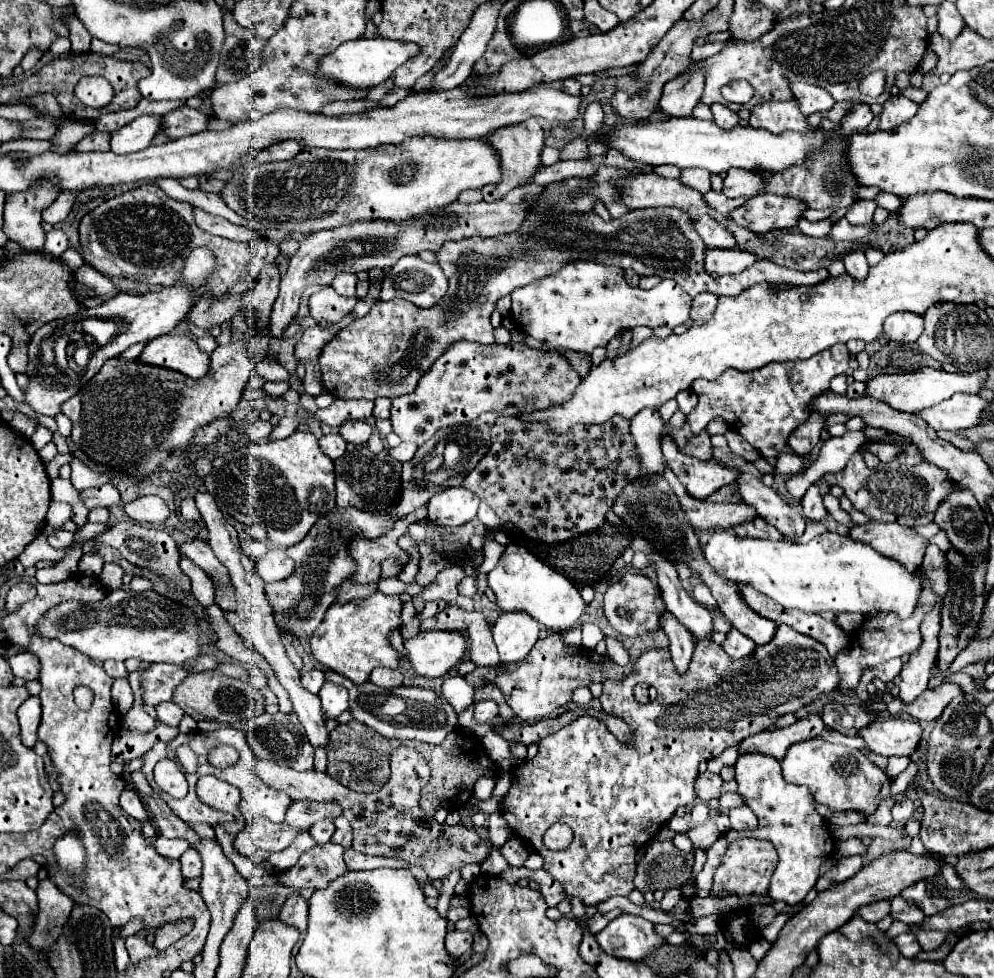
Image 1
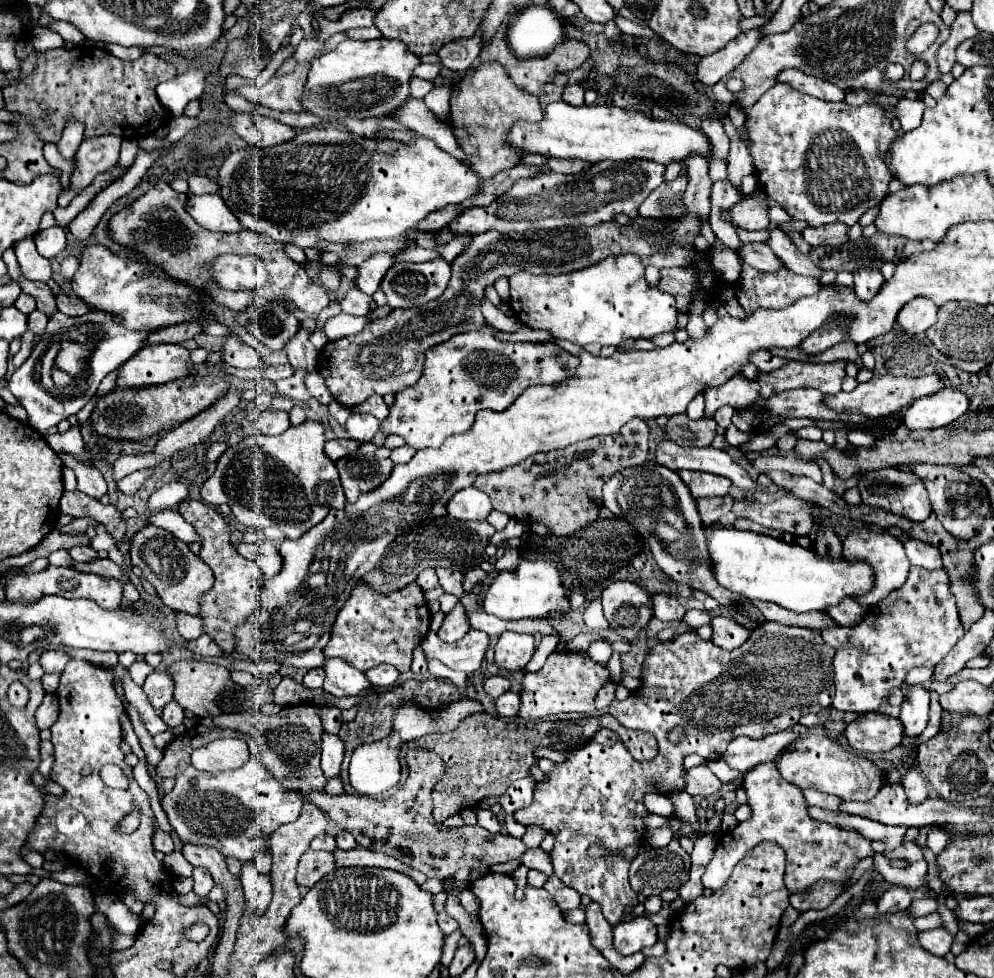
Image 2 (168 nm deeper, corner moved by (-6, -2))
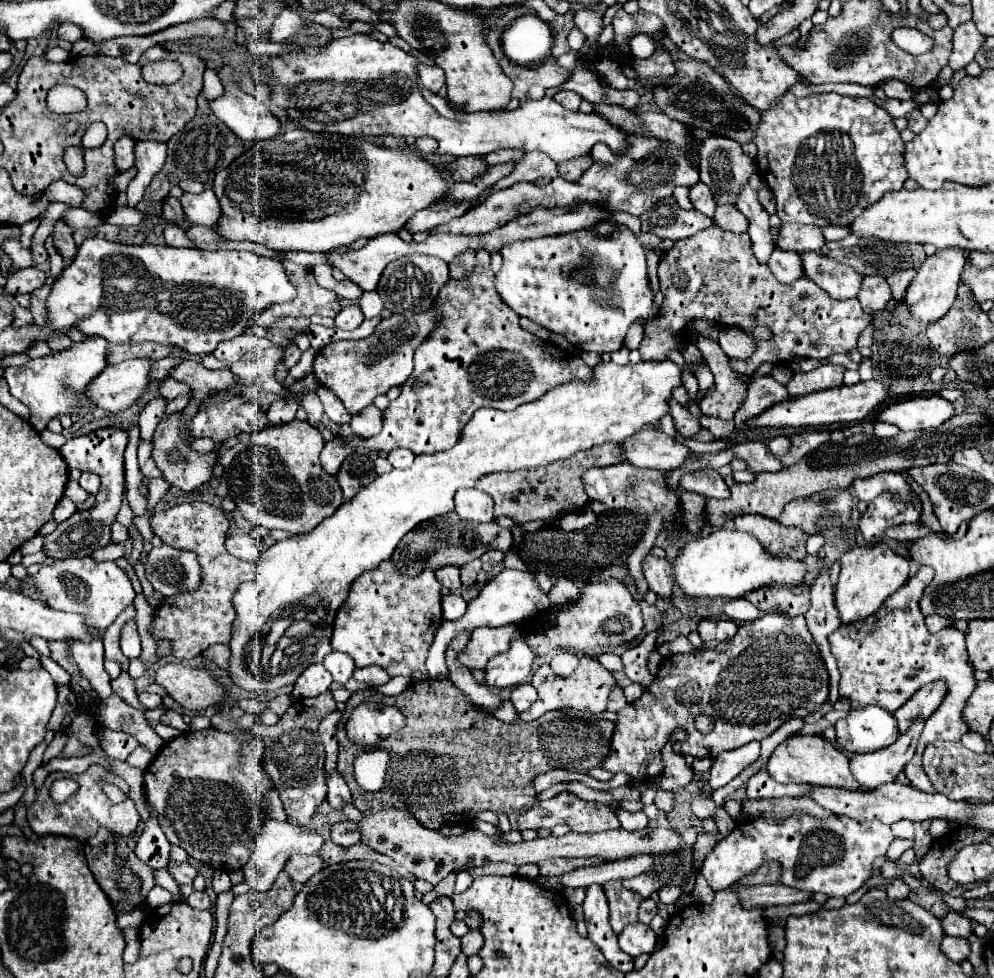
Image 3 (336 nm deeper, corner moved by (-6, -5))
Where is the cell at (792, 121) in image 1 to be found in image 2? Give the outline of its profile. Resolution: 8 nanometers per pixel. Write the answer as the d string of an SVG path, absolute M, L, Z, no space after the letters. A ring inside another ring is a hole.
M772 86L752 108L746 108L748 138L754 158L754 168L762 182L766 196L776 200L794 220L806 220L808 226L822 226L832 222L856 224L866 208L876 206L886 196L888 182L892 180L886 170L884 154L896 138L884 108L880 104L862 104L858 108L844 102L824 102L814 96L800 94L792 86Z

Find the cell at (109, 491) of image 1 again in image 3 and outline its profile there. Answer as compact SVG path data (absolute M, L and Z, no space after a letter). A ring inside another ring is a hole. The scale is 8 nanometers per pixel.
M82 473L82 477L80 477L80 487L86 489L88 493L96 495L98 489L100 489L100 477L94 475L94 473Z

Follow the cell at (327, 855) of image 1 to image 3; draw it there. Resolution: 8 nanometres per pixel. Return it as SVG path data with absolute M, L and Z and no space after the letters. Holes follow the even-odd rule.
M294 855L288 859L284 871L288 873L288 877L292 881L298 883L306 883L318 869L322 867L322 859L320 857L304 857L304 855Z

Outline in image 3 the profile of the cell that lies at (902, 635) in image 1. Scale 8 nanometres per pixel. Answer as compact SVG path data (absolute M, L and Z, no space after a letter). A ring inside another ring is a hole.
M920 567L918 573L890 599L886 599L874 615L856 621L854 625L840 625L830 635L832 653L838 661L838 669L842 675L840 695L850 699L852 709L880 705L886 711L894 713L926 683L934 683L936 679L946 681L948 693L940 707L925 721L916 755L904 767L910 783L924 793L934 793L936 789L922 771L922 751L928 743L936 739L960 741L962 735L970 731L966 721L962 719L962 711L976 687L974 667L968 663L964 633L956 627L944 627L940 633L932 635L924 625L924 615L918 603L924 587L930 583L932 577L932 569Z

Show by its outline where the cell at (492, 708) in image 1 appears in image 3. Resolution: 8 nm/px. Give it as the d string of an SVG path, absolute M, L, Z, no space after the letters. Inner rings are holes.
M522 683L522 685L514 687L510 701L512 701L514 707L518 709L518 713L522 713L522 711L526 711L526 709L536 701L536 697L538 697L536 689L534 689L530 683Z

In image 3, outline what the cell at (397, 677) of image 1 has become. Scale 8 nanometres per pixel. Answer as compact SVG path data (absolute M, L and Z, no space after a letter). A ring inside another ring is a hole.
M370 665L370 667L362 667L362 669L356 667L356 671L354 671L354 679L360 681L360 683L366 683L366 685L370 685L370 687L378 687L378 685L384 685L384 683L390 681L388 673L382 671L380 667L374 667L374 665Z

